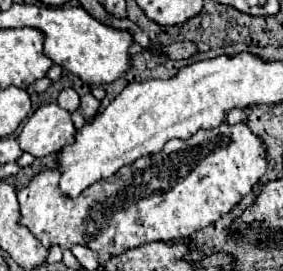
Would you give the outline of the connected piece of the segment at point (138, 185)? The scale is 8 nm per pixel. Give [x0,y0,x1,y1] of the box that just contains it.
[17,123,267,255]

